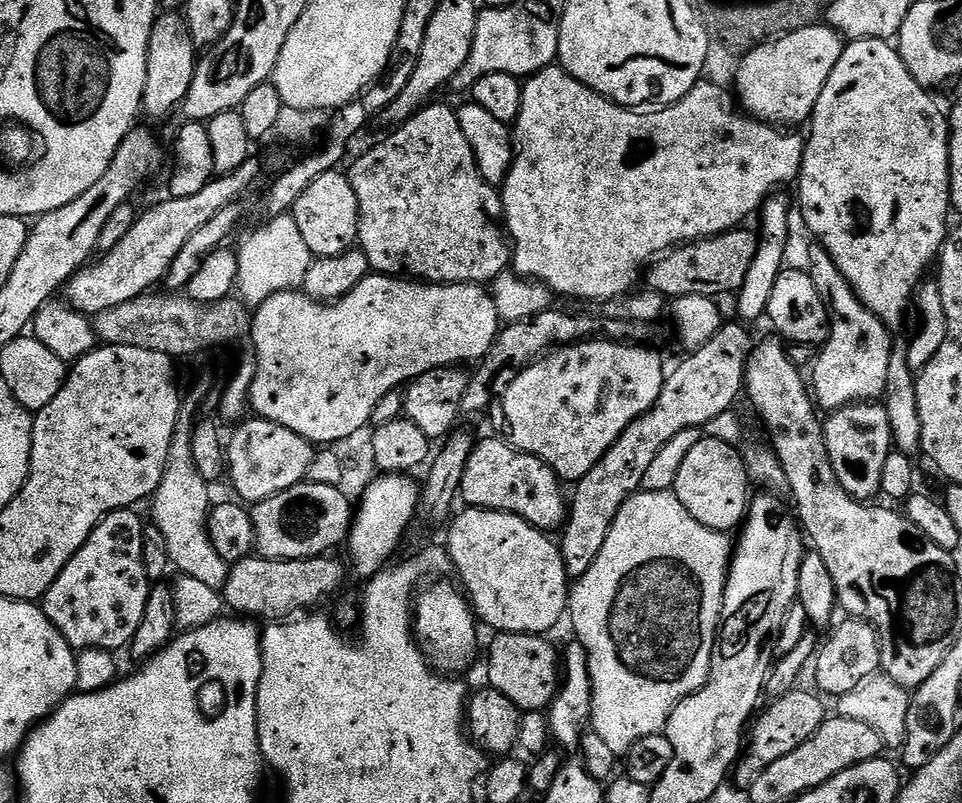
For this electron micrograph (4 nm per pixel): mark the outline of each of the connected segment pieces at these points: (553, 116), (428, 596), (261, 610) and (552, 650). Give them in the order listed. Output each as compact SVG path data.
M559 66L543 68L527 77L522 84L522 110L514 125L514 155L512 165L502 185L504 202L503 227L511 244L510 264L519 276L527 280L542 282L557 297L573 296L576 300L596 300L603 302L627 296L637 287L636 279L641 279L646 265L661 254L694 240L707 240L710 236L720 236L745 223L747 216L755 217L764 201L777 190L783 189L797 179L804 161L805 137L795 136L795 131L785 130L780 126L764 124L755 120L738 107L738 100L731 91L720 84L711 84L708 78L701 79L694 85L690 94L678 102L655 110L637 110L615 104L575 80L569 72Z
M436 580L417 593L413 603L413 635L429 665L447 676L463 675L478 654L478 625L467 597L448 580Z
M253 554L242 558L229 567L222 589L223 603L241 617L265 616L268 622L280 622L295 617L301 610L315 609L312 608L315 604L322 603L327 596L335 597L341 591L344 568L334 557L325 554L305 560L267 560Z
M496 632L493 635L492 645L488 648L488 680L487 683L498 694L506 694L514 706L520 708L521 713L544 712L551 705L556 696L562 679L562 660L558 655L558 648L543 635L531 636L529 632Z

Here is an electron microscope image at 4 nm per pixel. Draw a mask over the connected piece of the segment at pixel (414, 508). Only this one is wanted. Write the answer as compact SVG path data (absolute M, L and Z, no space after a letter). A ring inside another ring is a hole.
M408 474L377 475L359 501L352 530L346 541L346 549L348 548L349 554L353 556L353 566L364 575L364 578L375 576L393 559L391 556L395 554L396 547L403 542L408 523L412 519L417 519L422 488L412 479L413 477Z

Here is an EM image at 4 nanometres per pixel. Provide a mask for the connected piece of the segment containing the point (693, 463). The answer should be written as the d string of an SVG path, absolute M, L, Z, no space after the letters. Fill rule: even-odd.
M702 438L698 446L686 454L682 467L678 469L674 491L678 502L682 502L702 526L715 532L731 533L732 528L739 529L747 517L748 488L750 481L740 449L724 441Z

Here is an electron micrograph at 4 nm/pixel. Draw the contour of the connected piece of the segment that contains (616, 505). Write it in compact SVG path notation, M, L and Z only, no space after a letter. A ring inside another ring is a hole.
M726 324L665 377L658 402L646 414L636 418L594 469L575 483L576 490L573 498L571 495L569 513L562 528L564 534L560 537L563 564L571 579L583 577L597 560L618 510L643 487L646 469L657 458L662 446L682 430L704 428L710 420L735 407L734 402L744 390L744 374L754 339L742 325Z

